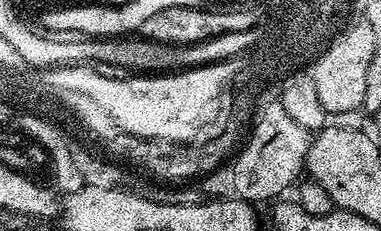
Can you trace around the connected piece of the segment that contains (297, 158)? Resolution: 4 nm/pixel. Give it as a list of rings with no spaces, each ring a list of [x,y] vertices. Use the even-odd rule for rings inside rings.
[[[279,100],[265,101],[251,121],[250,133],[239,147],[240,155],[232,166],[235,197],[253,204],[279,199],[283,195],[280,193],[301,177],[299,174],[302,174],[308,161],[309,145],[310,131],[294,121],[286,112],[286,108],[282,108]]]

